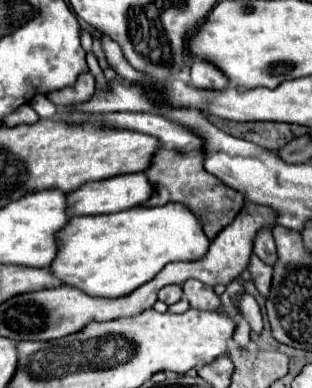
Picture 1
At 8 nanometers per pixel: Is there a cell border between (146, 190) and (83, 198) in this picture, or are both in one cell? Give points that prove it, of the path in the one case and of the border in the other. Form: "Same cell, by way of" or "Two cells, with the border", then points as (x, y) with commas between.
Same cell, by way of (123, 186), (106, 195)

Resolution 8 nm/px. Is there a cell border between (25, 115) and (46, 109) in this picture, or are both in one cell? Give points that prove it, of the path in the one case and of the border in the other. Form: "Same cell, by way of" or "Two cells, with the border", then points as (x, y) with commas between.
Two cells, with the border (29, 103), (30, 106), (32, 106), (32, 108), (37, 112), (40, 119)

